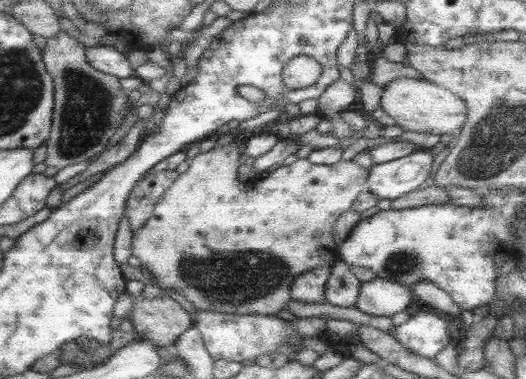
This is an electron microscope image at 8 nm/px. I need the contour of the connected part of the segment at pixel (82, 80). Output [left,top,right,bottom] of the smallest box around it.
[42,31,127,170]

